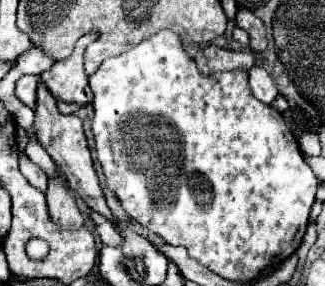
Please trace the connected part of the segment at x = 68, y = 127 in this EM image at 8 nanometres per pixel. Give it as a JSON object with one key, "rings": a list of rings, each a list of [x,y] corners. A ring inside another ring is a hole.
{"rings":[[[39,80],[39,90],[37,90],[37,106],[35,106],[35,134],[39,134],[39,142],[43,142],[43,148],[47,150],[47,154],[53,158],[53,162],[57,164],[57,168],[61,166],[67,184],[71,186],[73,192],[77,192],[77,196],[81,196],[87,206],[99,214],[103,214],[105,218],[113,220],[111,210],[107,208],[103,190],[99,186],[95,168],[93,168],[93,160],[91,160],[91,152],[87,148],[87,138],[83,134],[83,122],[77,116],[65,116],[57,110],[57,100],[51,96],[51,92],[47,90],[47,86]]]}

